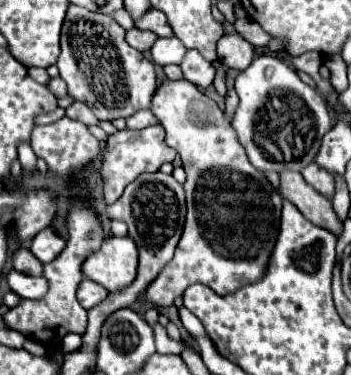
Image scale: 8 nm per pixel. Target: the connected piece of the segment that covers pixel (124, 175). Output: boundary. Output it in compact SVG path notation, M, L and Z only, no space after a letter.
M161 124L143 128L143 130L121 130L109 136L105 152L103 152L103 180L105 180L105 198L107 204L113 204L125 190L129 182L133 182L143 172L157 172L163 162L173 162L177 152L165 142L165 128Z

